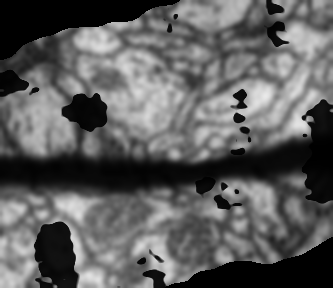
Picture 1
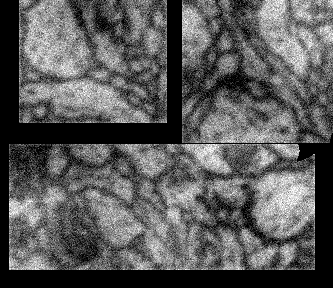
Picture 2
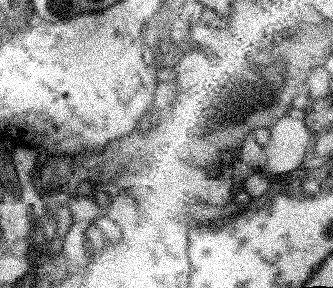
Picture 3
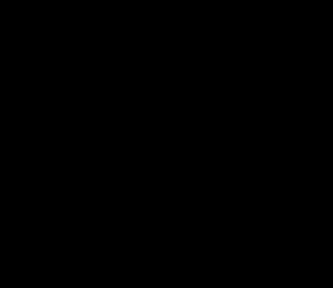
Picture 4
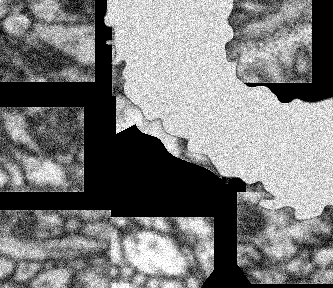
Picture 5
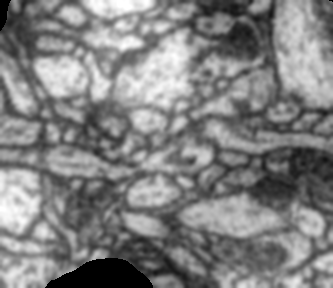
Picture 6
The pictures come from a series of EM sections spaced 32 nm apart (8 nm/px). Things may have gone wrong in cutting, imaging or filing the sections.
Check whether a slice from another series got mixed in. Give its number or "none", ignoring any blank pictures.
3

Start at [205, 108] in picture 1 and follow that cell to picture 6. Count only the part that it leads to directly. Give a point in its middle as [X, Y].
[62, 77]

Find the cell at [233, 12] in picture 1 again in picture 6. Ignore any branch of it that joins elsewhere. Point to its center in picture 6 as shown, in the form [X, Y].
[107, 0]

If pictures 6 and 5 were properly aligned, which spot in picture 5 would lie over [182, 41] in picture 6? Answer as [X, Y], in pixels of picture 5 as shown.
[277, 247]

